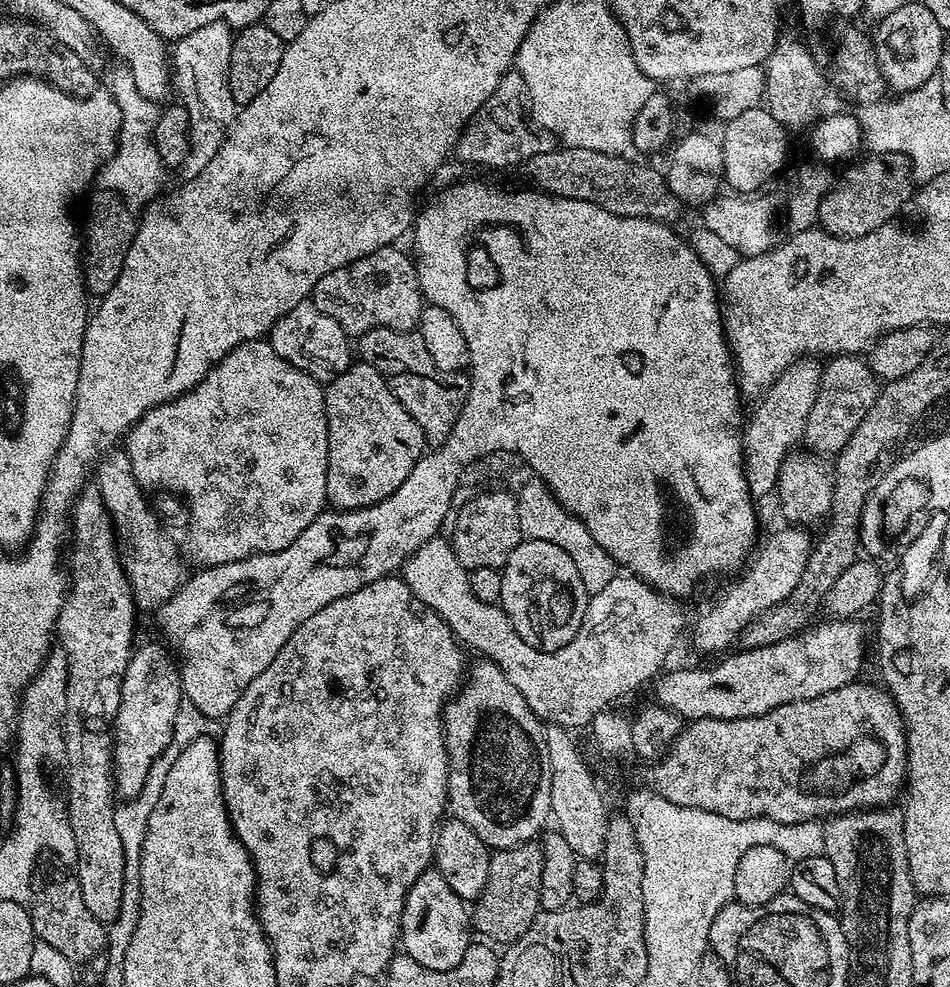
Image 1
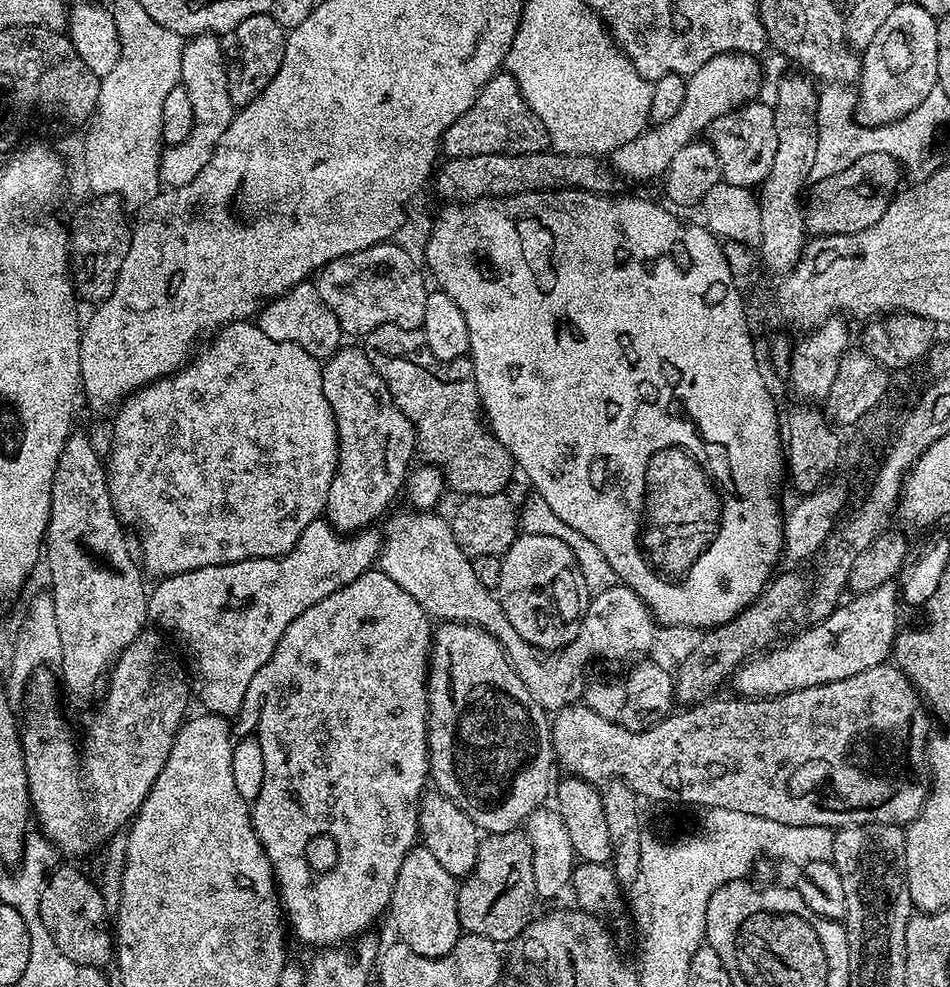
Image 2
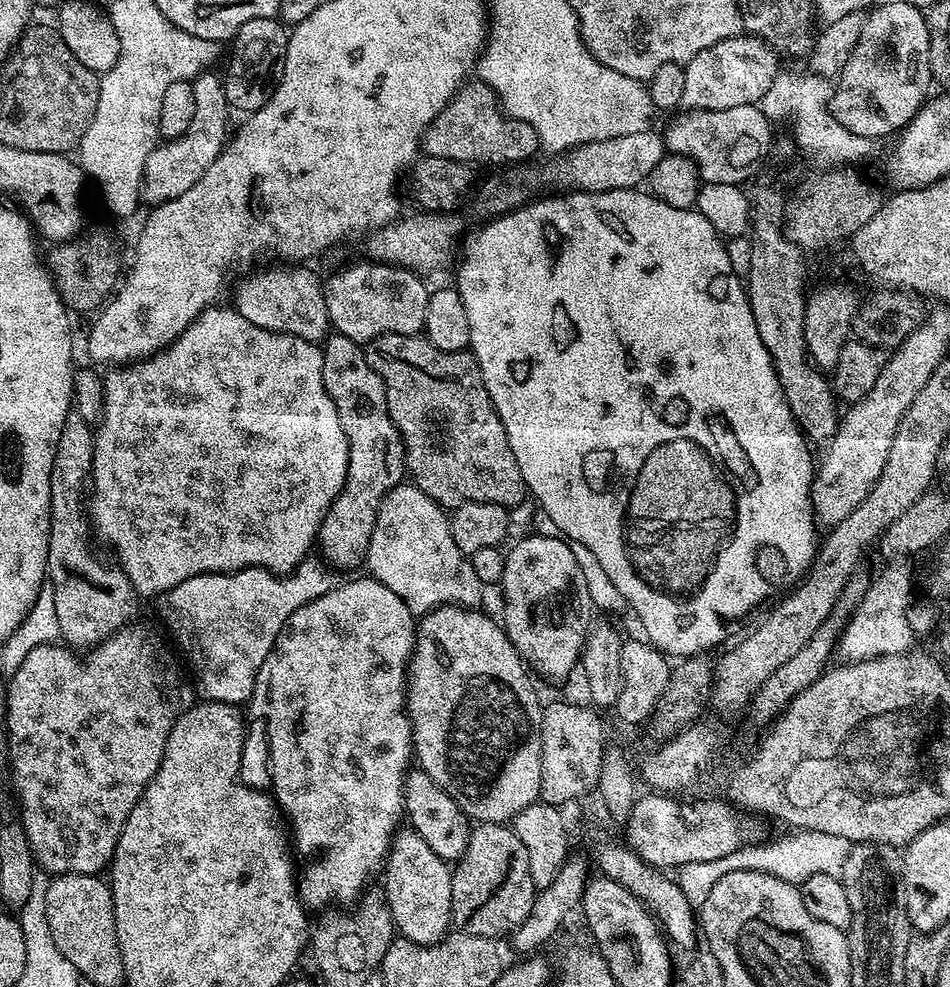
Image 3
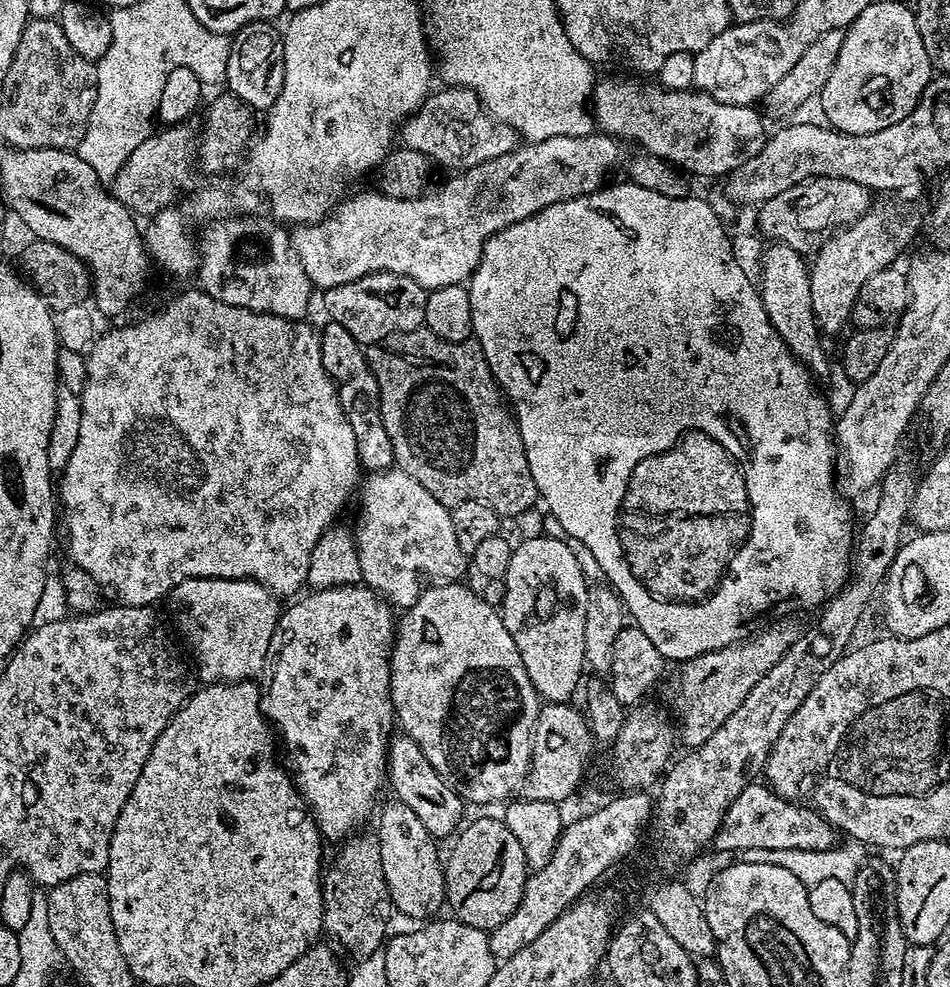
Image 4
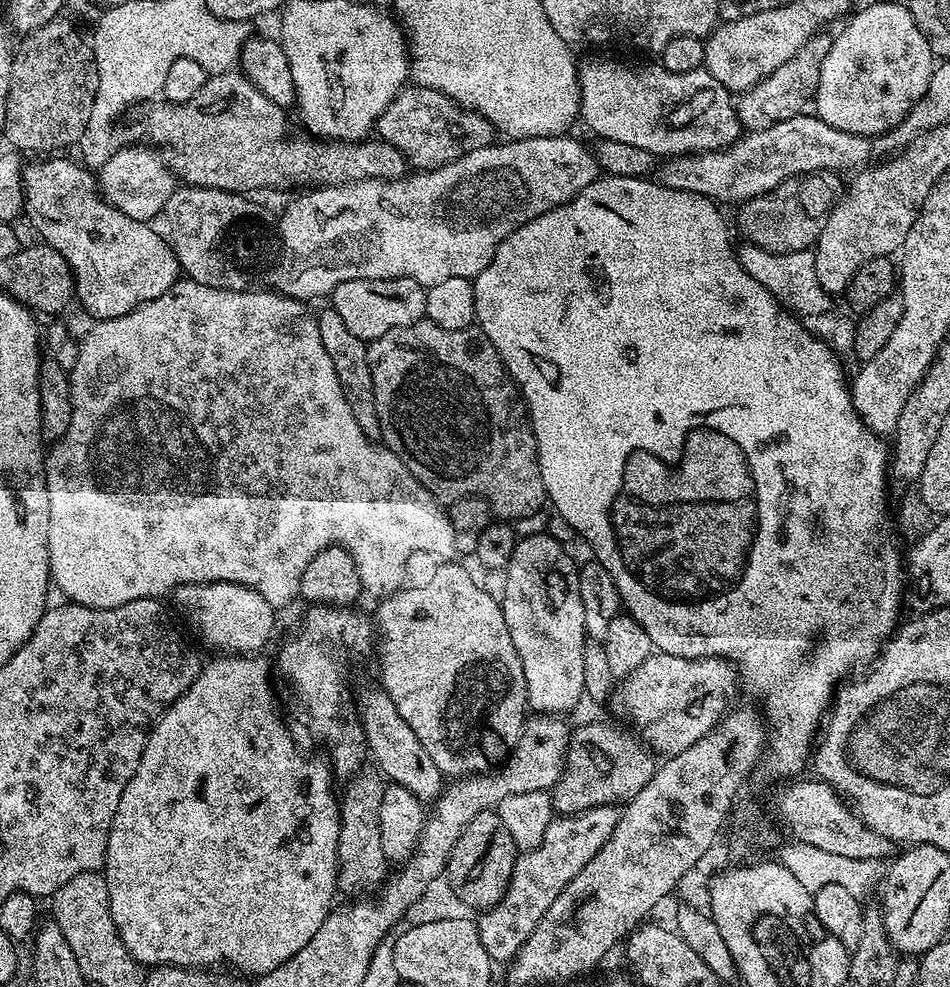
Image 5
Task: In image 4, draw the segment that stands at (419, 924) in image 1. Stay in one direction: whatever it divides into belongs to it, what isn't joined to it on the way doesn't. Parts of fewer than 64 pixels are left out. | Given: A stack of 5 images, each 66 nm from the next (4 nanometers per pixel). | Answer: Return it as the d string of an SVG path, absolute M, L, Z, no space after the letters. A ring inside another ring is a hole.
M395 798L389 800L384 809L379 809L380 829L374 832L380 841L382 874L386 874L386 886L390 890L393 909L424 922L435 917L440 906L445 905L445 865L442 856L436 853L437 841L422 826L417 814L402 801Z

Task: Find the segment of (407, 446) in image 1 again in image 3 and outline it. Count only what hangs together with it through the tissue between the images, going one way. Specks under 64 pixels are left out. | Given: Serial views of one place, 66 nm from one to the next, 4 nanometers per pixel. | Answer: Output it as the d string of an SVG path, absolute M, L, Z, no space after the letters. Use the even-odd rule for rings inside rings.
M332 334L323 341L322 351L324 385L338 410L342 430L348 439L348 473L344 488L320 521L318 550L320 546L323 563L333 569L363 569L380 503L384 495L406 476L404 443L388 413L384 380L366 362L363 347L350 338Z

